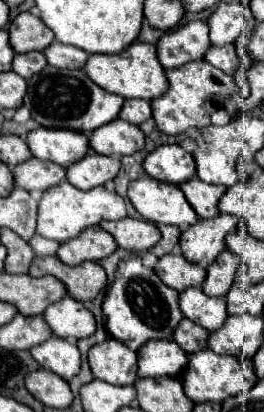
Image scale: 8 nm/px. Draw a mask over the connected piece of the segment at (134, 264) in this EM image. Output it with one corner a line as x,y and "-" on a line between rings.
127,256
117,266
117,276
107,288
103,300
103,314
105,314
105,328
109,336
123,342
131,350
141,348
147,340
171,340
171,332
175,332
179,320
183,318
177,292
161,282
161,278
147,266
143,266
139,256

